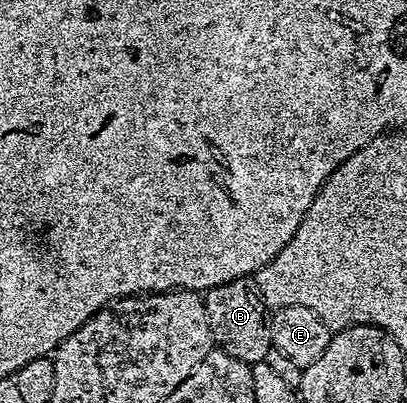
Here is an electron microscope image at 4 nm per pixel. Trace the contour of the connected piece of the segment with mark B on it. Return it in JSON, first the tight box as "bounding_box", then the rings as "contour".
{"bounding_box":[203,276,273,365],"contour":[[[242,276],[207,289],[203,296],[203,305],[209,314],[211,339],[217,345],[218,351],[250,365],[266,361],[269,350],[273,347],[269,309],[252,277]]]}

